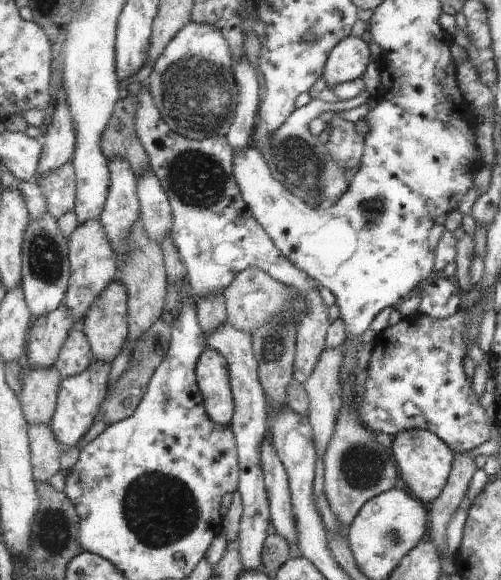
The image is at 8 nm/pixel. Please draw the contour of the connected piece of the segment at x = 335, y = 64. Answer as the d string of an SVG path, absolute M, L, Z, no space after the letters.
M349 35L338 42L330 52L323 73L329 89L343 83L360 79L370 63L370 52L366 38Z

